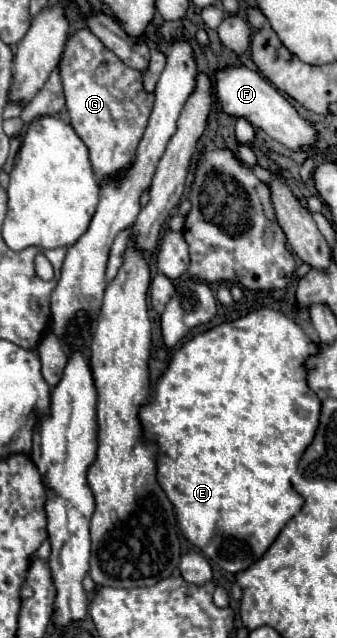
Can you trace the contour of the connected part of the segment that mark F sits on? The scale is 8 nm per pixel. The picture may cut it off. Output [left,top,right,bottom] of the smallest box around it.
[214,64,316,150]

